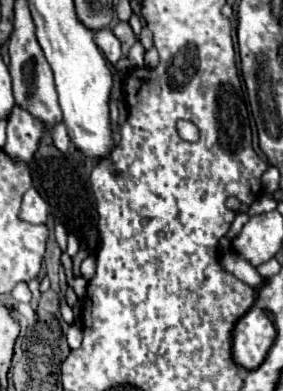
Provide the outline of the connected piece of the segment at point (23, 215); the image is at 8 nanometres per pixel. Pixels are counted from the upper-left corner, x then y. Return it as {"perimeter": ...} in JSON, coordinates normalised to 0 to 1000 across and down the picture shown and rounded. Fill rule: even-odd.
{"perimeter":[[[99,481],[71,512],[71,563],[106,573],[163,573],[170,563],[170,522],[127,491],[127,481]]]}

